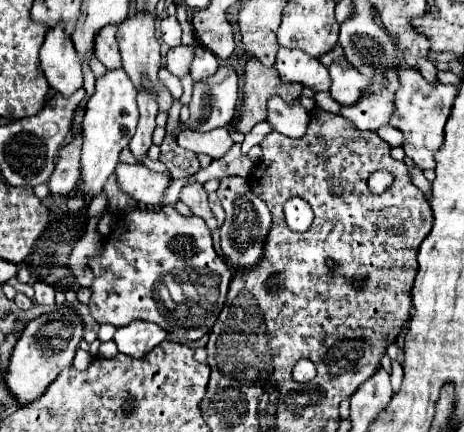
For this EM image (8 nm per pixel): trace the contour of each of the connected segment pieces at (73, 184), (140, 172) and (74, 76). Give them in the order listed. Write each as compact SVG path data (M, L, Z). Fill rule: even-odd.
M82 135L72 137L72 141L58 151L58 163L50 175L48 189L54 195L68 195L78 187L80 179L80 155L82 155Z
M118 163L116 179L124 193L144 205L158 205L164 195L164 189L170 185L168 177L150 171L142 163Z
M62 25L48 31L40 49L40 65L48 85L60 95L74 95L84 83L78 53L74 43L64 35Z

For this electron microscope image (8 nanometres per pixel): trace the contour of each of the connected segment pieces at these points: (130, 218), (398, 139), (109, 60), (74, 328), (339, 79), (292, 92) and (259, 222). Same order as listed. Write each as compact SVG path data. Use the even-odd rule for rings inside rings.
M170 205L162 209L136 207L124 215L118 215L112 233L106 239L104 251L92 257L88 267L96 275L94 283L90 285L90 311L96 323L112 323L116 327L124 327L136 319L152 321L166 329L174 341L182 343L198 341L202 335L212 331L224 307L228 285L234 275L226 261L214 251L206 223L196 215L178 215Z
M392 125L380 127L376 133L378 133L390 147L400 147L402 141L404 141L404 135L400 135L400 131L396 131L396 127L392 127Z
M112 25L112 27L102 27L100 35L96 35L96 51L94 51L94 55L108 69L116 69L116 67L122 65L120 53L118 53L118 43L116 43L116 31L118 31L118 25Z
M70 305L58 307L50 313L44 313L28 321L28 325L22 331L22 337L18 339L12 351L8 375L6 375L6 385L16 395L20 405L26 405L38 399L46 391L46 387L60 375L60 371L72 365L72 359L76 349L80 347L82 335L84 335L82 317Z
M340 59L340 61L332 63L330 77L332 77L330 95L338 103L348 107L348 105L358 101L358 95L362 93L364 85L366 85L366 77L362 77L346 59Z
M250 57L244 69L244 103L242 103L242 115L236 123L236 129L242 133L248 133L256 123L266 119L266 101L272 95L280 95L286 103L298 101L302 95L302 87L298 83L280 83L280 75L276 75L274 67L264 67L256 57Z
M222 177L216 193L226 211L226 221L220 227L220 243L222 243L224 255L228 257L232 267L256 265L262 257L262 245L264 245L266 233L272 223L272 215L270 215L266 203L252 193L250 183L244 177Z

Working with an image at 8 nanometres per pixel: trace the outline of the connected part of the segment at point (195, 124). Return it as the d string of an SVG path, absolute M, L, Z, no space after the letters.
M222 65L214 77L194 85L192 101L190 101L190 117L184 121L176 133L184 129L184 125L194 131L210 131L214 127L224 127L232 121L234 109L238 101L238 73L232 67Z

